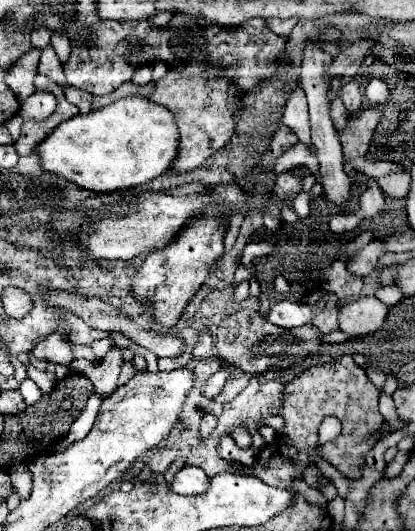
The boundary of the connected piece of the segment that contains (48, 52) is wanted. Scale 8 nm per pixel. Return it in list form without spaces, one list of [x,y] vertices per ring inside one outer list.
[[[46,46],[42,50],[42,56],[40,56],[40,64],[38,64],[38,72],[40,74],[46,74],[50,78],[54,78],[58,84],[60,84],[60,78],[64,78],[64,72],[62,72],[62,62],[58,60],[56,52]]]

